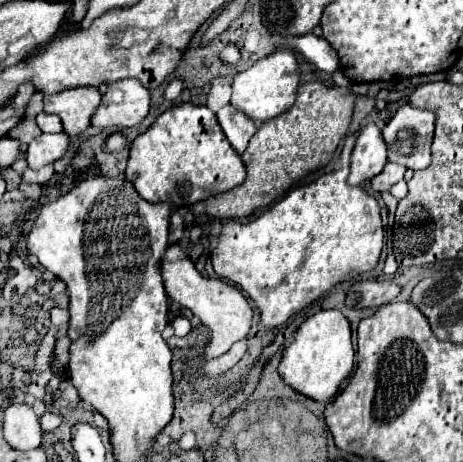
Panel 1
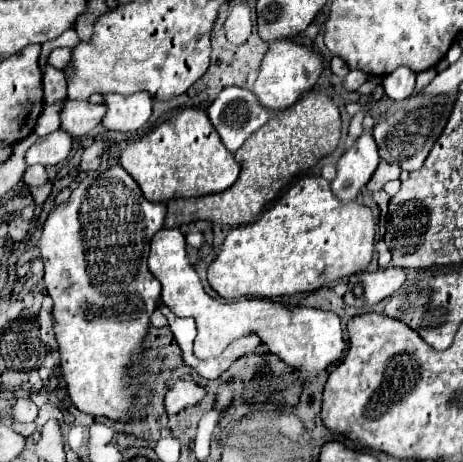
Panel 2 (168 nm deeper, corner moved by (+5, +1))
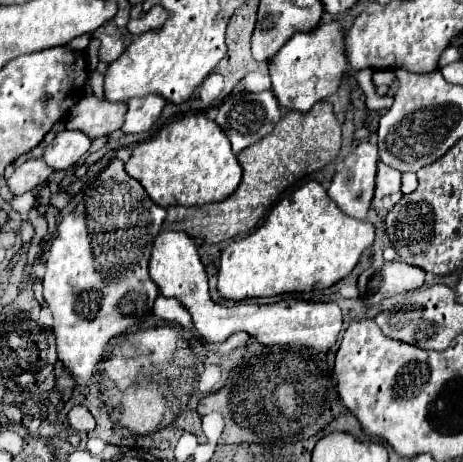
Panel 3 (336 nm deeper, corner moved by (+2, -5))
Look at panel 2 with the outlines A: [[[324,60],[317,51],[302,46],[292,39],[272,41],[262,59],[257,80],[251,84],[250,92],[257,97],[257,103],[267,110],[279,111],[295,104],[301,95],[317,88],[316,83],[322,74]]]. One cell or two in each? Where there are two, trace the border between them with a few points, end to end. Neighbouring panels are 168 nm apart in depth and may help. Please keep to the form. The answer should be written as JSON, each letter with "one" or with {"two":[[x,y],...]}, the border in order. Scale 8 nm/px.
{"A":"one"}

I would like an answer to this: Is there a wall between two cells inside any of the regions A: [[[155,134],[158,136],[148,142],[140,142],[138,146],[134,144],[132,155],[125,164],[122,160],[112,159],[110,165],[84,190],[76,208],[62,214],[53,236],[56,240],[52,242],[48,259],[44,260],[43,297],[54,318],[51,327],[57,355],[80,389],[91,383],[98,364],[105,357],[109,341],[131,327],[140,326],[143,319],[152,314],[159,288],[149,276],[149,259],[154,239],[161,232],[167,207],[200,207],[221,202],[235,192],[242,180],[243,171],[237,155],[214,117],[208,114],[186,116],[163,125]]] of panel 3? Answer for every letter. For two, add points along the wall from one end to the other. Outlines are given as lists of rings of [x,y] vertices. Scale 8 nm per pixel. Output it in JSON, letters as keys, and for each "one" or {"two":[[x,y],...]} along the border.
{"A":{"two":[[125,164],[125,171],[142,186],[154,201],[165,209]]}}

